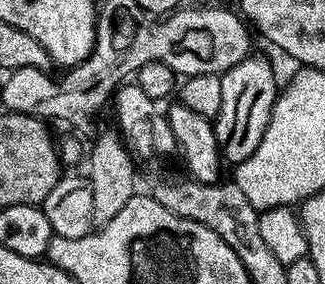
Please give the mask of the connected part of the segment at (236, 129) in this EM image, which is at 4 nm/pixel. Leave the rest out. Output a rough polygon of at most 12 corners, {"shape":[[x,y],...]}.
{"shape":[[266,58],[221,75],[213,119],[227,163],[256,152],[280,94]]}

